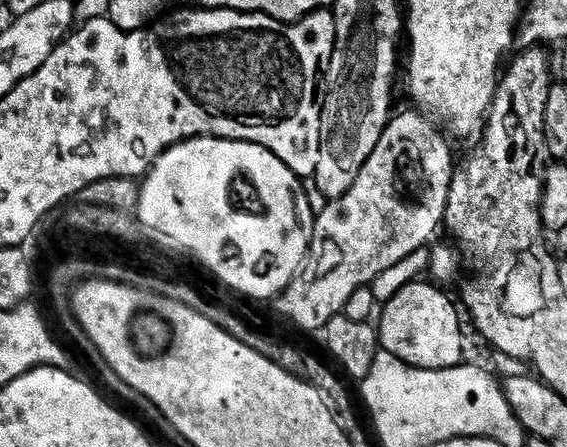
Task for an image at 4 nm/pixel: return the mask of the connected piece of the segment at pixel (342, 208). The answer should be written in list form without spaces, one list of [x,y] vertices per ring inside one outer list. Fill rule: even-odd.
[[[410,109],[404,114],[396,113],[388,122],[381,140],[377,140],[377,148],[373,148],[373,156],[365,160],[365,168],[361,168],[357,180],[353,180],[353,188],[349,188],[345,196],[328,201],[327,207],[318,211],[315,235],[303,268],[273,302],[293,325],[303,330],[322,331],[329,320],[343,313],[349,296],[353,296],[357,288],[370,286],[381,272],[424,249],[444,225],[457,158],[451,155],[448,135],[426,113]],[[403,150],[415,150],[415,154],[423,158],[423,170],[427,170],[427,182],[431,182],[423,206],[403,206],[403,202],[395,202],[391,170],[395,170],[395,158],[399,158]]]

